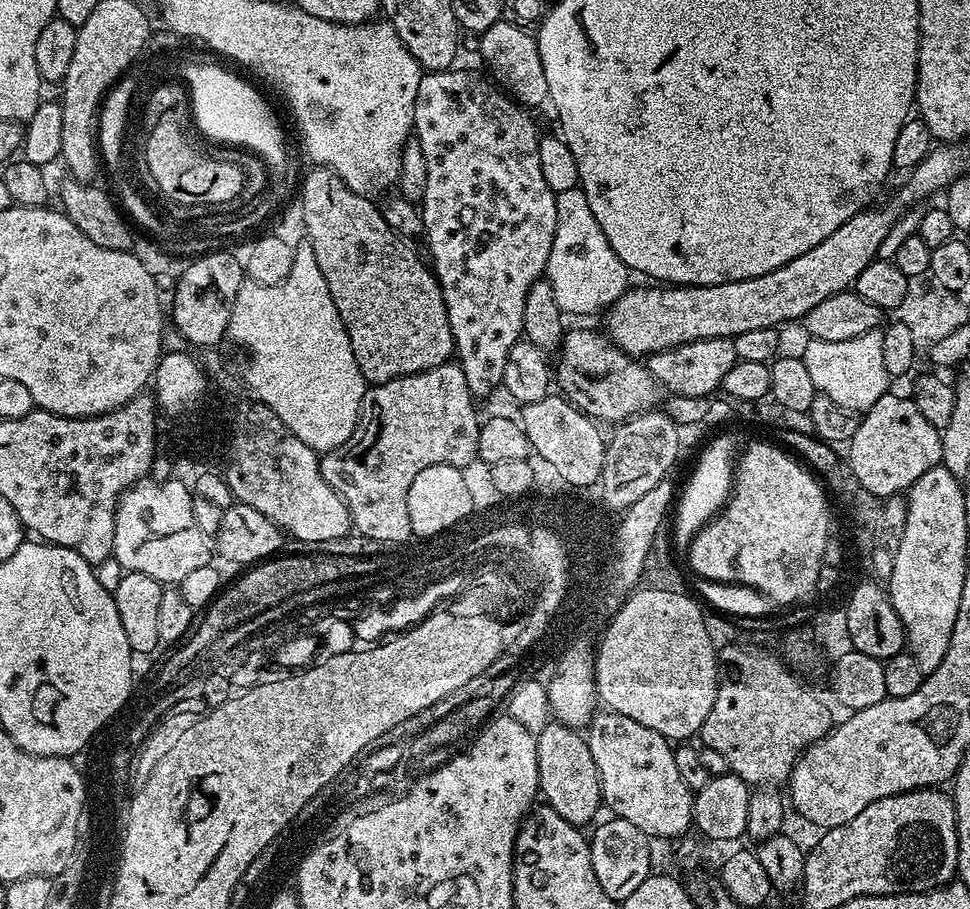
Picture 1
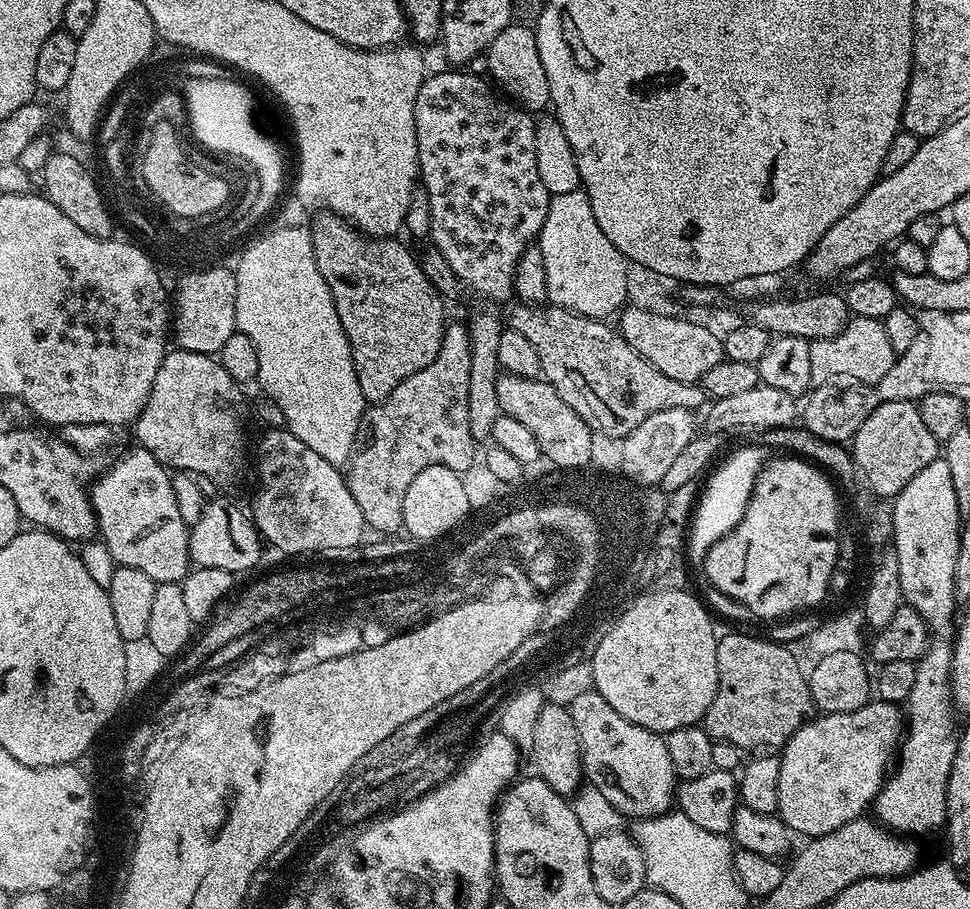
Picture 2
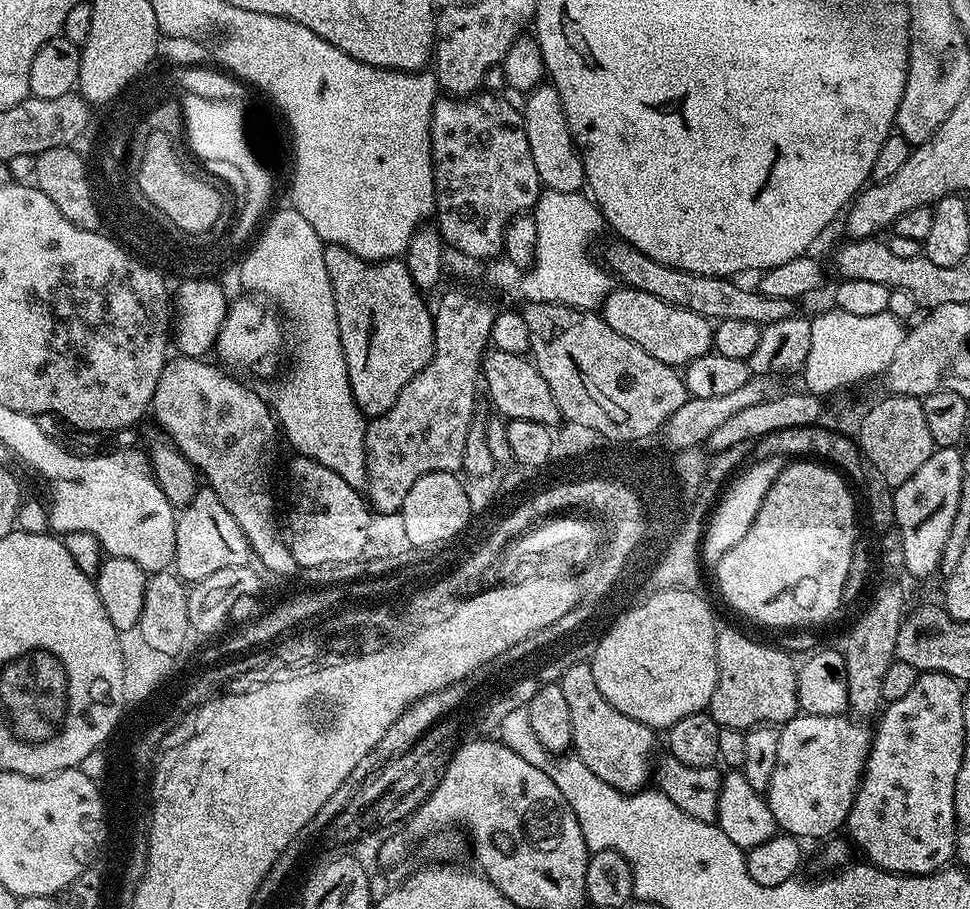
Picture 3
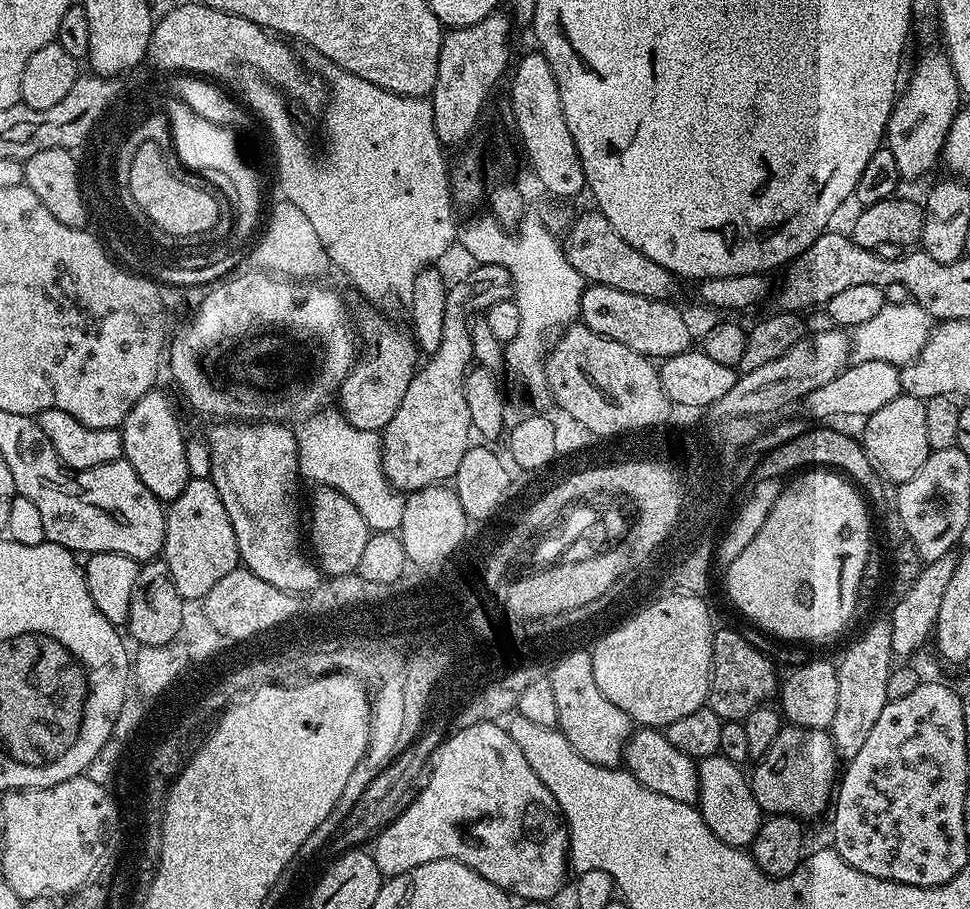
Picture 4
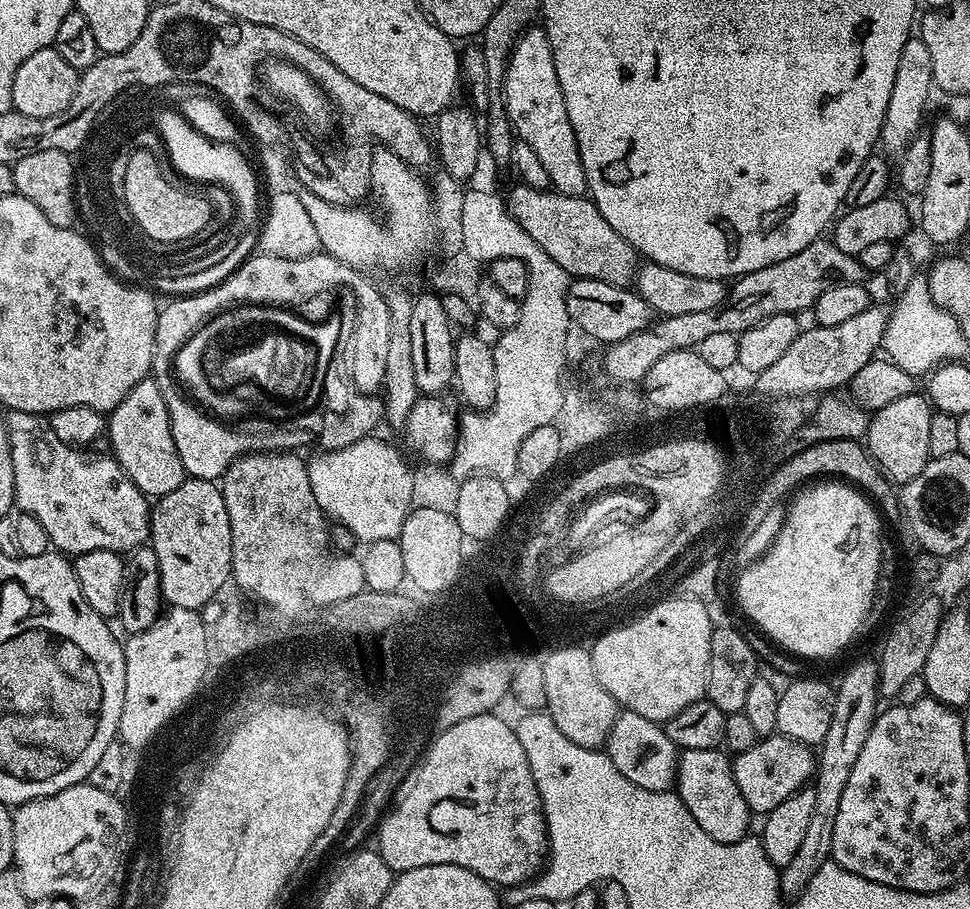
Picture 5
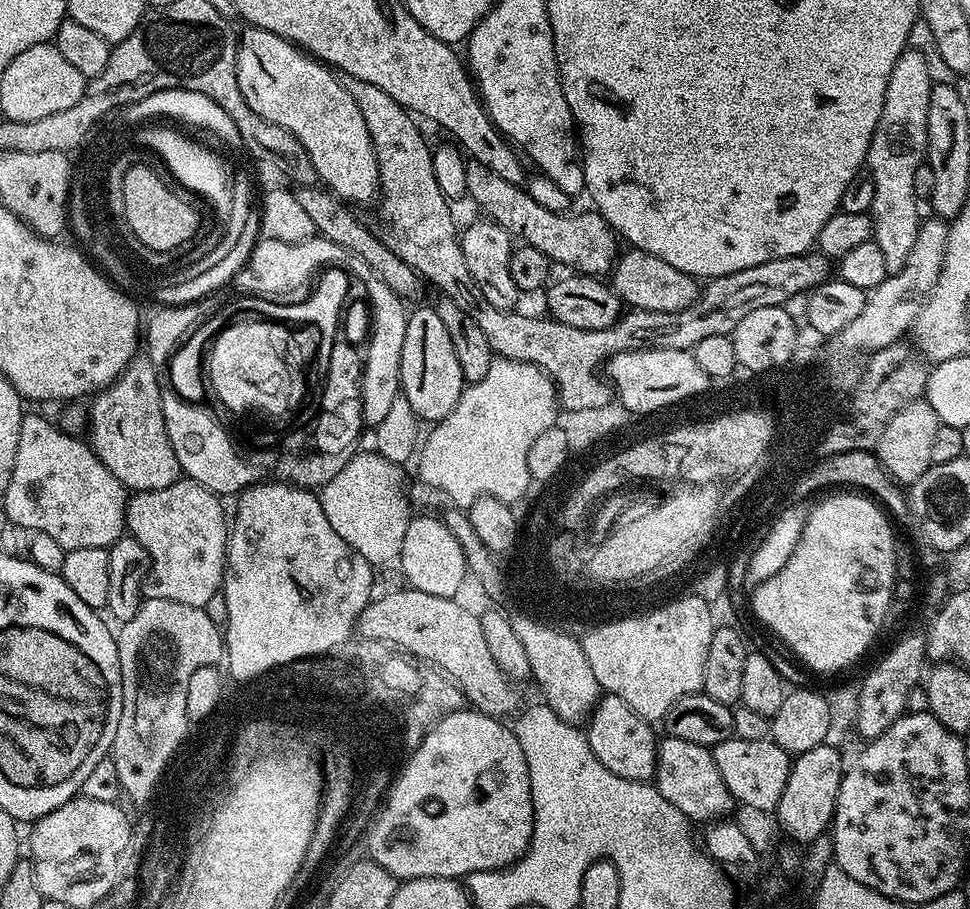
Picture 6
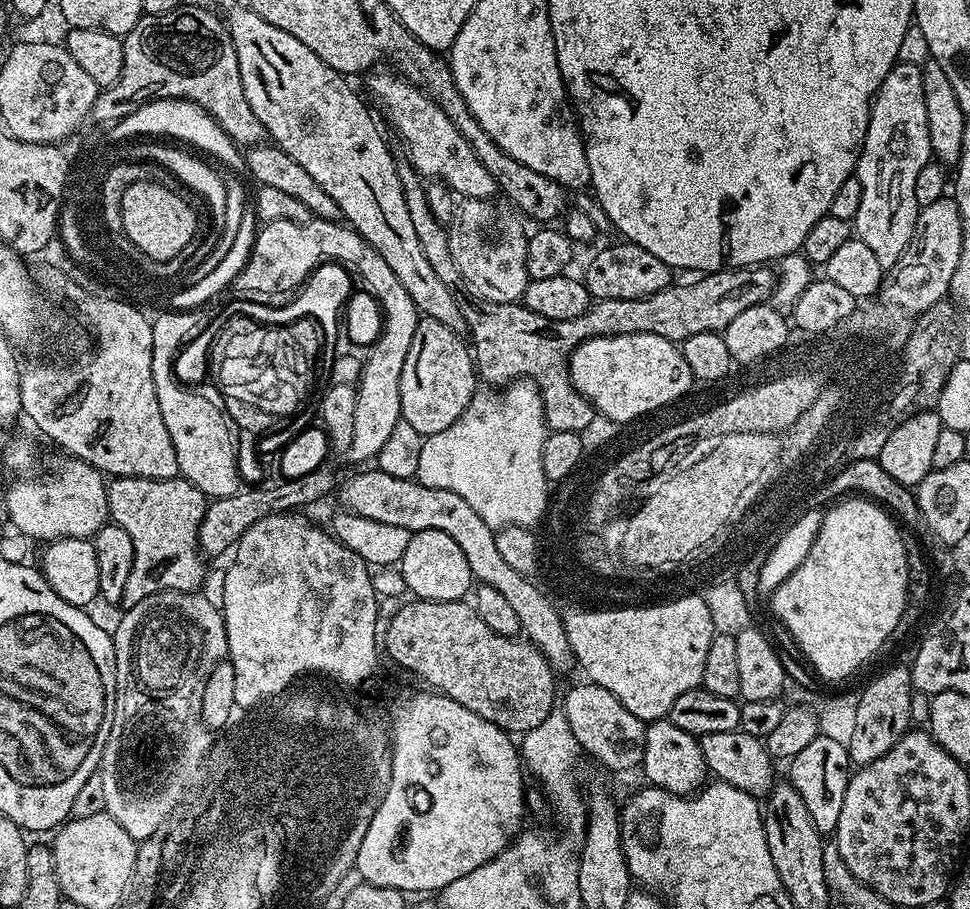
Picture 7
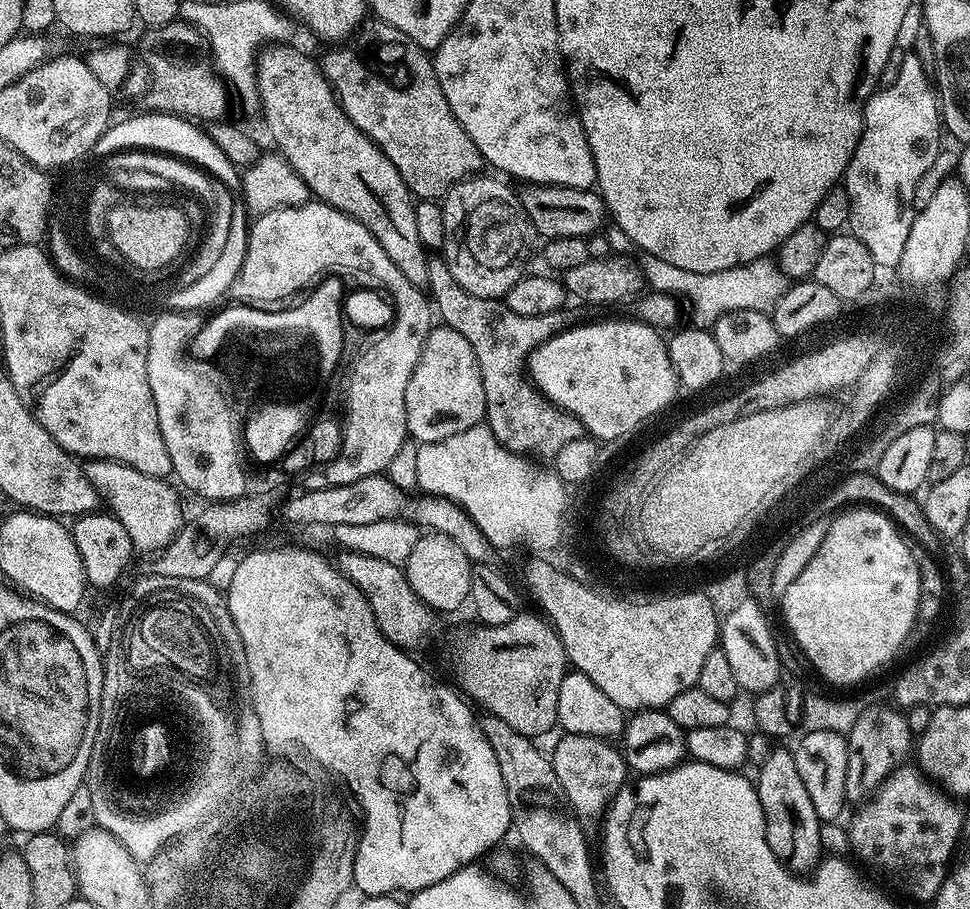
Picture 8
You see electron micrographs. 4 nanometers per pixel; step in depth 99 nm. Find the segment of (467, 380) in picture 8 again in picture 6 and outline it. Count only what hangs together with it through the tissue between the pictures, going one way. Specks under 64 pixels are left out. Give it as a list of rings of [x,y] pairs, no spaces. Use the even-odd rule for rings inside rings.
[[[435,307],[409,311],[402,345],[399,391],[410,402],[414,414],[424,422],[446,418],[446,414],[454,410],[465,387],[462,366],[458,366],[458,357],[454,355],[454,342],[450,342],[450,333],[442,318],[438,318]]]

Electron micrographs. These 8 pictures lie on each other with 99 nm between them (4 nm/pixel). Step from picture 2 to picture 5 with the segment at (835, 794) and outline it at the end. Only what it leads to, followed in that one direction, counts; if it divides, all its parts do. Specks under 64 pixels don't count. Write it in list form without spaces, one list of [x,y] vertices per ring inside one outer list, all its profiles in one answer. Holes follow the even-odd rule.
[[[779,734],[765,736],[750,750],[735,753],[732,760],[734,782],[738,782],[738,790],[742,790],[742,798],[746,798],[746,806],[753,814],[767,814],[788,796],[794,795],[805,787],[814,776],[813,749],[807,744],[799,744]]]

